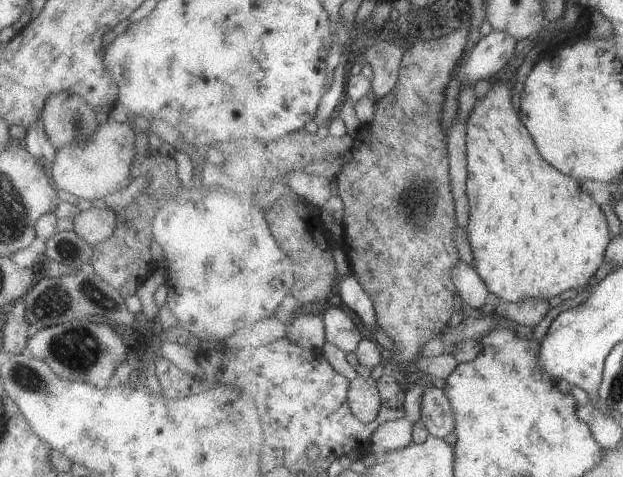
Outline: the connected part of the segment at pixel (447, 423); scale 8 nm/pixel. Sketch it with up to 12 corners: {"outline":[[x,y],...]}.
{"outline":[[427,383],[423,420],[434,437],[456,432],[451,397]]}

